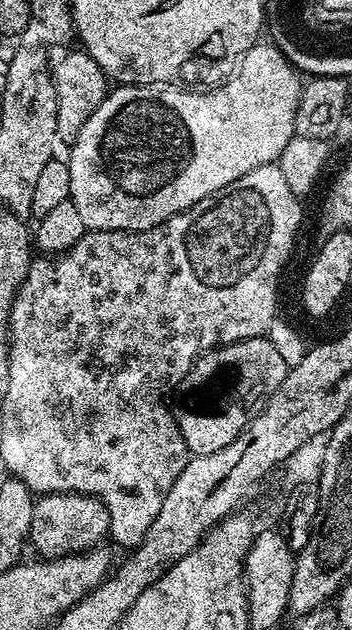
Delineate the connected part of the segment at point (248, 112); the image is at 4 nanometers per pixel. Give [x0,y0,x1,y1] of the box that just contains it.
[66,43,301,233]

